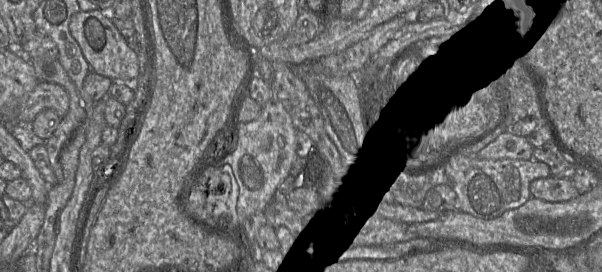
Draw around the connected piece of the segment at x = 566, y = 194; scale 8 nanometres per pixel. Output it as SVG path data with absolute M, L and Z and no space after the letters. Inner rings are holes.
M553 176L533 180L529 189L532 197L551 203L570 201L580 195L571 179Z

